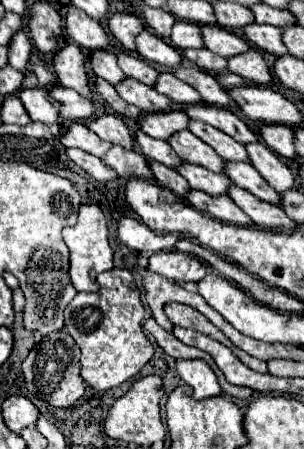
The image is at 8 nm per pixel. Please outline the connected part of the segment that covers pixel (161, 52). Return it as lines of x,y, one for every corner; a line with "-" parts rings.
144,29
136,37
136,51
146,61
152,61
152,63
158,63
158,65
164,65
164,67
178,67
180,61
182,61
182,55
178,53
176,47
172,47
164,39
156,37
148,29

